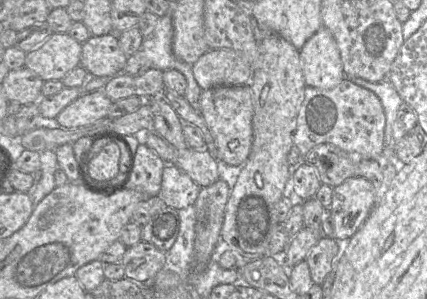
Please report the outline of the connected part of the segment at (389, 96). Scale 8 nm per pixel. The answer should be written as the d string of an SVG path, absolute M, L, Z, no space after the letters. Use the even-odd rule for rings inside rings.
M348 78L353 83L372 91L381 101L385 113L385 145L392 144L393 124L400 106L404 103L392 84L386 80L381 82L369 82L362 78Z

